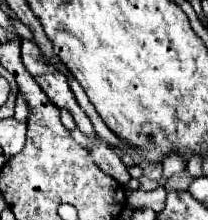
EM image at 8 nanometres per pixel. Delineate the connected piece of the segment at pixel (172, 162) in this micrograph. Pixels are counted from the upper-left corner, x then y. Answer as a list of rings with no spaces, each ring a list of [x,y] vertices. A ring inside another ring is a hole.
[[[169,153],[165,159],[163,159],[163,173],[165,175],[175,175],[179,171],[185,169],[185,159],[179,155],[179,153]]]

